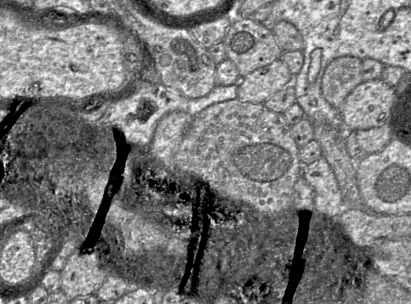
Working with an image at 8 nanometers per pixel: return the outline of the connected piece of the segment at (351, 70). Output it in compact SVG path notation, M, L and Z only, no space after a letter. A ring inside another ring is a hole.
M341 56L333 59L325 68L321 79L323 97L339 109L348 94L362 82L360 58Z

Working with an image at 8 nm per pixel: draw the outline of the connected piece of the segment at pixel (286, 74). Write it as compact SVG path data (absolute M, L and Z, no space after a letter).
M277 59L244 76L243 83L237 88L237 99L241 102L264 103L290 80L291 72L287 65Z

